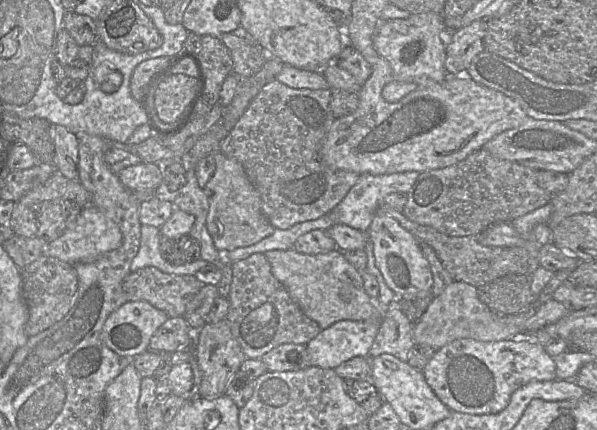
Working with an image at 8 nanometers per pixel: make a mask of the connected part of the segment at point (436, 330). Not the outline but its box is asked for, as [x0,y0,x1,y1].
[413,281,568,351]

